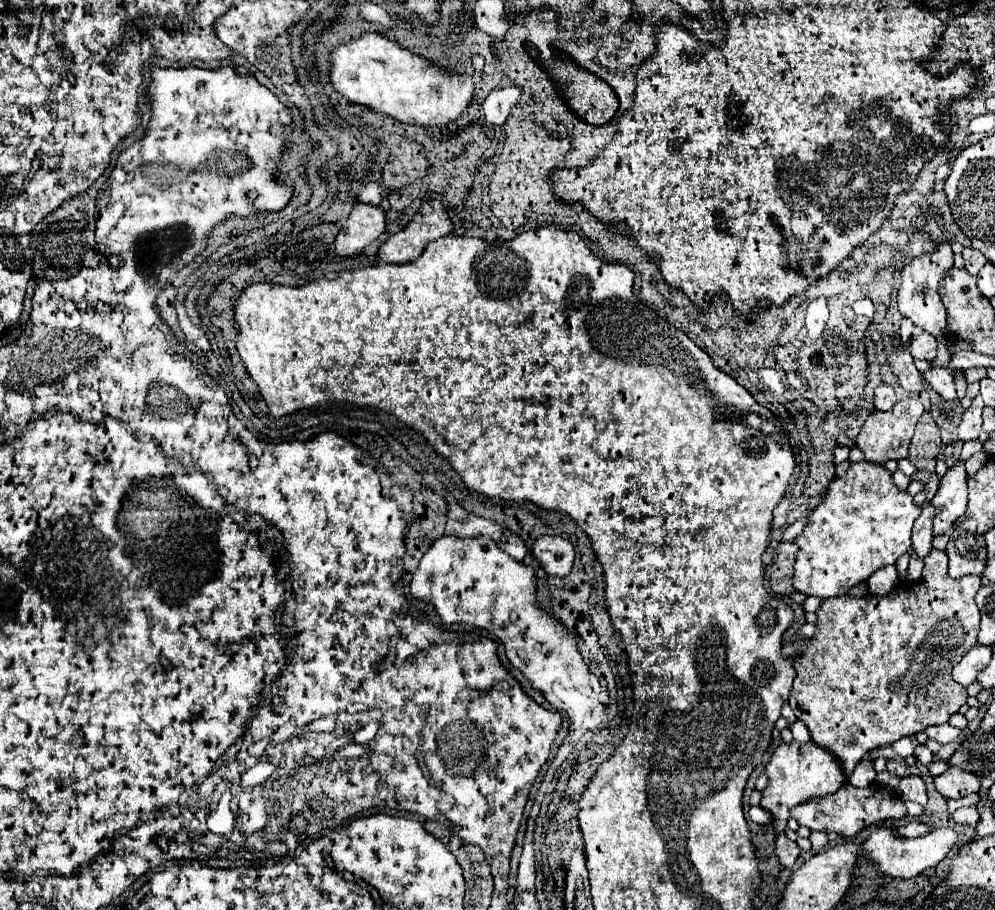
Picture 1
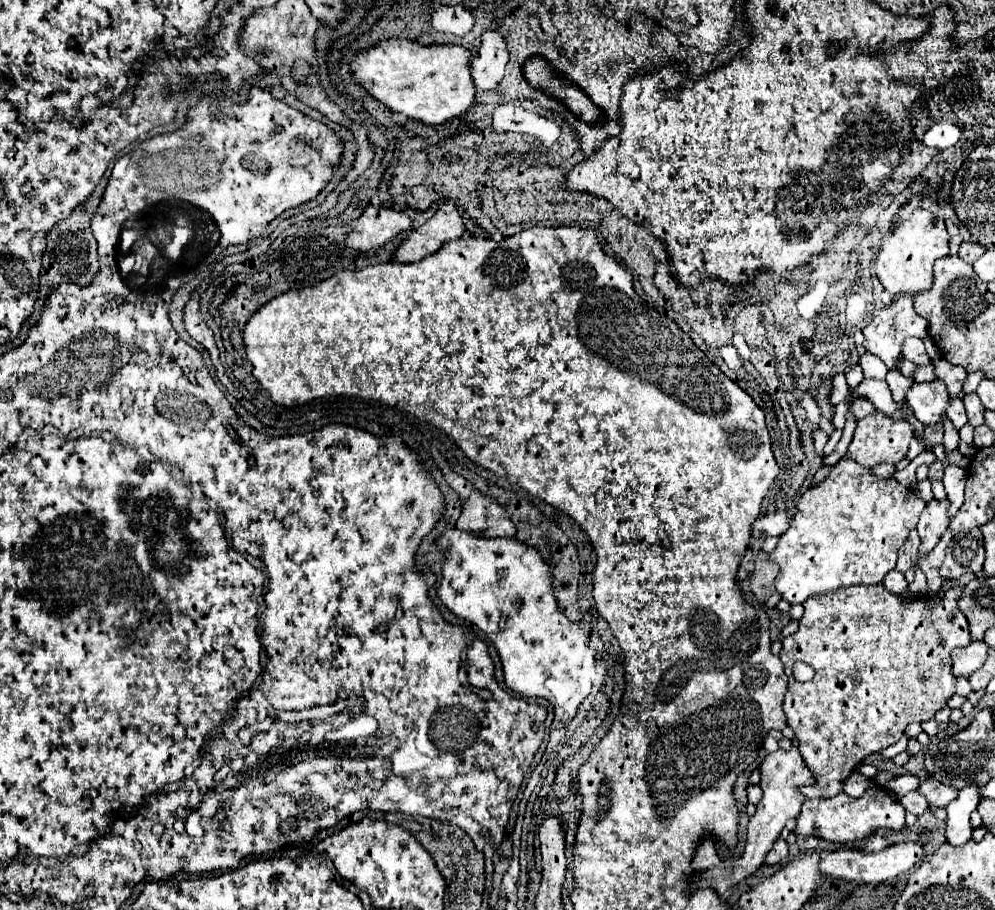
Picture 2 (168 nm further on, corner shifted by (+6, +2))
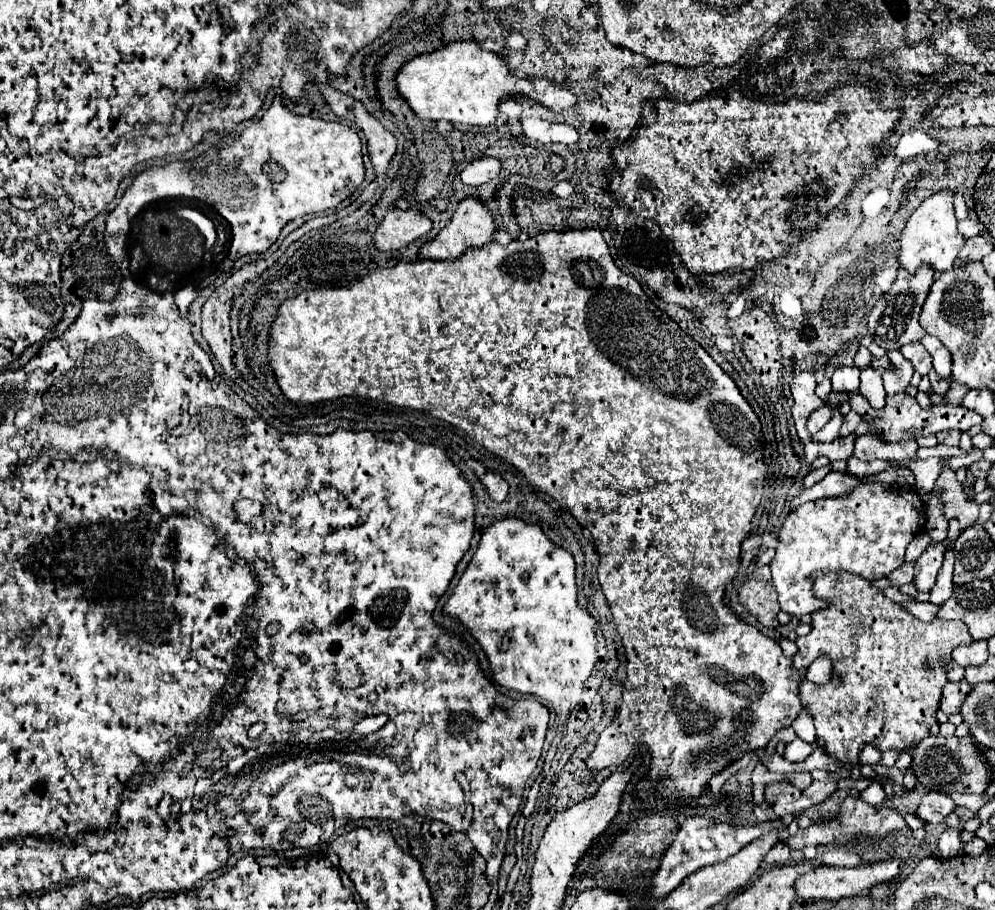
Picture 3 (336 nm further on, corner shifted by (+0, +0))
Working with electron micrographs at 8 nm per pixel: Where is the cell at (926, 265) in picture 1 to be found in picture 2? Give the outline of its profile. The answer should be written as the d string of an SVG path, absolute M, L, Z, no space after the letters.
M917 209L913 211L913 215L909 219L905 219L903 223L897 225L897 229L893 233L889 233L883 241L881 241L881 253L877 257L875 263L875 273L879 275L883 287L889 291L889 295L895 299L897 295L919 295L919 291L929 291L931 283L933 283L933 263L941 257L949 255L949 235L945 231L945 221L931 215L929 211Z

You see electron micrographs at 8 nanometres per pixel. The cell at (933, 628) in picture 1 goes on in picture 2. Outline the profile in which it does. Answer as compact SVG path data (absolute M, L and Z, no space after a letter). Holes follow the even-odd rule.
M883 585L847 587L813 595L803 603L805 613L799 621L799 629L783 639L779 659L789 677L783 703L787 725L795 731L799 751L815 775L815 785L803 787L805 797L835 797L843 791L847 777L867 755L893 745L909 723L929 721L939 709L947 707L947 701L955 695L957 681L951 673L951 651L971 643L967 617L957 605L961 589L963 585L947 589L935 607L929 607L925 597L905 599L887 591ZM797 661L805 661L815 669L811 681L801 683L793 677L793 663Z

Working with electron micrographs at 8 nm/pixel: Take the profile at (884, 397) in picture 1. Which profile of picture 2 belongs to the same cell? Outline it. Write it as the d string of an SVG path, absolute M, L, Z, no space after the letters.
M859 397L859 399L855 399L853 401L853 413L855 413L855 417L857 419L863 419L865 415L871 415L873 411L875 411L875 405L871 403L871 401L867 401L867 399L863 399L863 397Z

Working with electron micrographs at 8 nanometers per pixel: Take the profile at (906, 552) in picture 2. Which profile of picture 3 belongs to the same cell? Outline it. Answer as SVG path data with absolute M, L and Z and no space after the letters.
M903 563L899 569L889 573L891 587L901 587L901 585L911 583L911 581L913 581L913 565L911 563Z

